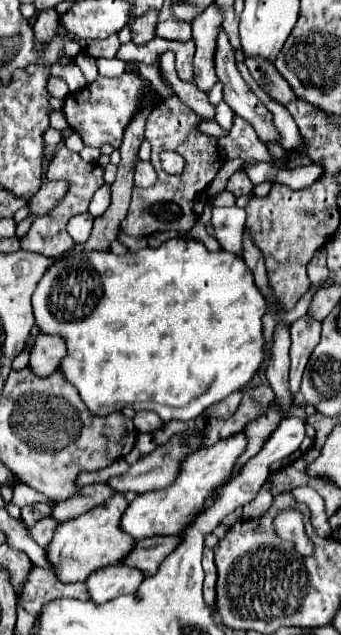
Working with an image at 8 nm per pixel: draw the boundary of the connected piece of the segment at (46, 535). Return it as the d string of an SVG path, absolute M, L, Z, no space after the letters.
M47 516L47 518L39 520L39 522L35 524L35 528L29 528L29 530L31 530L31 536L33 536L33 540L35 540L39 546L47 548L47 546L49 546L49 542L53 540L55 528L57 528L59 524L61 524L59 520L55 520L55 518Z

